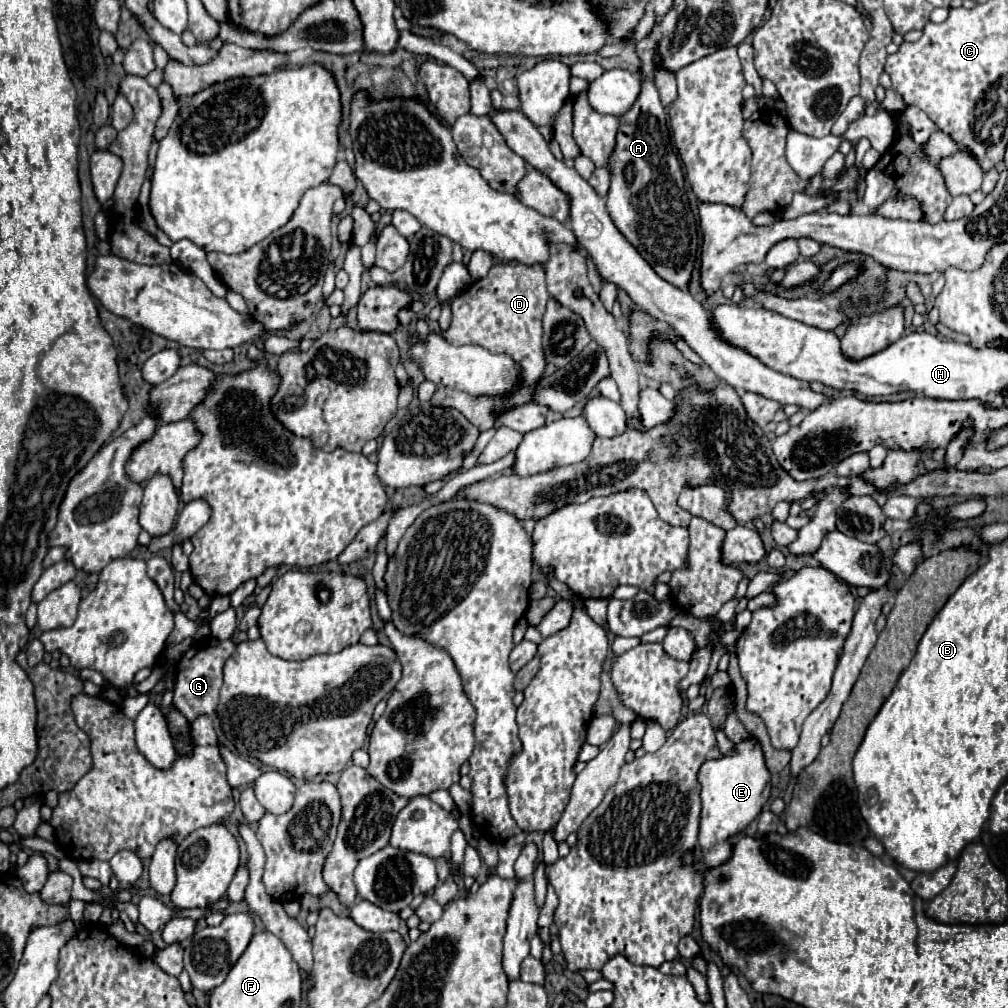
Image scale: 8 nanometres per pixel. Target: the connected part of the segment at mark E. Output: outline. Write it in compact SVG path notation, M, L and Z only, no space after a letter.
M749 734L747 740L735 742L733 754L723 754L721 758L703 762L697 774L697 782L701 784L703 804L699 848L703 852L703 864L713 868L723 864L731 854L727 838L745 830L771 796L771 772L767 770L761 742Z

